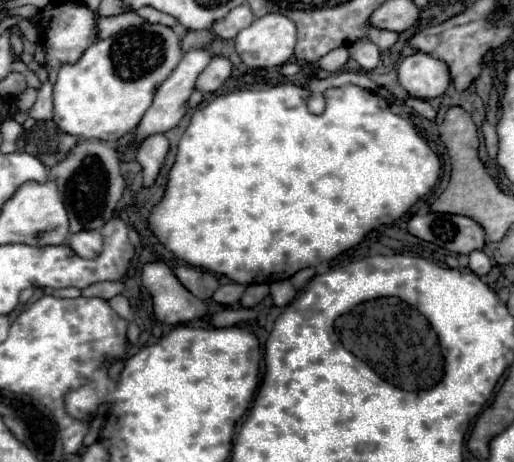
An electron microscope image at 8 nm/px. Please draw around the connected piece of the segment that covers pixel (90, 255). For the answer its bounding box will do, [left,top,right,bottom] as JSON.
[68,231,102,259]

